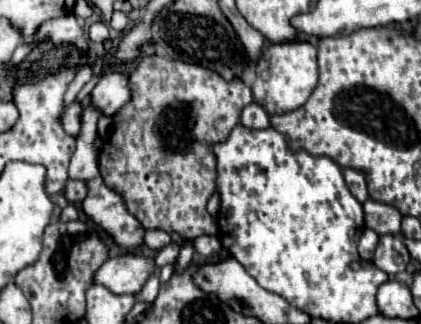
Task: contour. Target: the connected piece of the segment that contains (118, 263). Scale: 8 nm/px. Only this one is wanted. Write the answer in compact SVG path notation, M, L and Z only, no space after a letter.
M126 253L108 259L96 271L96 283L112 289L112 293L132 293L138 295L150 275L158 271L154 257L142 253Z

